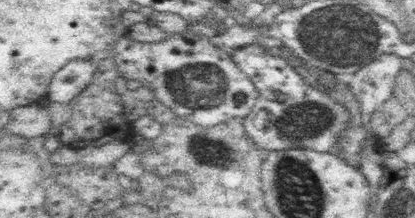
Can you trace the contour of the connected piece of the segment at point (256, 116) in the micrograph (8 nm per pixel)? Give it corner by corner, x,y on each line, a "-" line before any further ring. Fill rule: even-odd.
262,41
244,46
231,56
234,64
250,76
260,92
255,98
258,102
244,120
244,128
256,146
272,151
304,148
321,153
334,152
339,134
349,118
342,104
332,100
323,89
310,85
307,77
296,73
284,57
271,54
-
281,92
286,96
284,101
278,98

